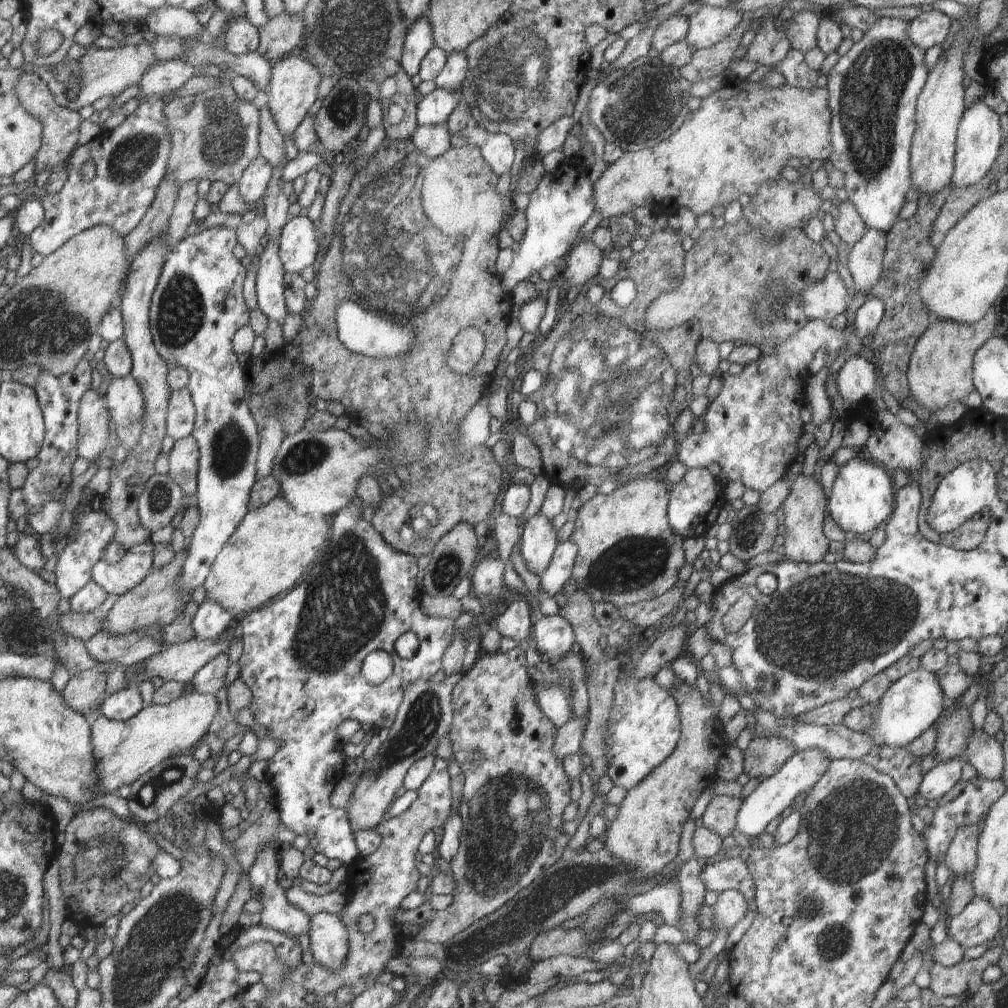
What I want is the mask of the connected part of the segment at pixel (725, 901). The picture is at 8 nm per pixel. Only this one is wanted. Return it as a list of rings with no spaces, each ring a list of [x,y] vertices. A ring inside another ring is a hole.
[[[729,889],[719,893],[718,899],[712,910],[716,913],[715,925],[712,928],[716,932],[722,928],[730,932],[736,923],[748,912],[747,901],[736,890]]]

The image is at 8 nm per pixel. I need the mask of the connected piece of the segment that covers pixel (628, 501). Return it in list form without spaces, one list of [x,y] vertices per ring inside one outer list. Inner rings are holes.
[[[639,479],[628,481],[624,485],[620,485],[612,494],[608,496],[597,494],[588,502],[584,502],[583,506],[579,509],[576,515],[576,524],[574,524],[574,533],[571,536],[572,543],[577,549],[577,556],[573,565],[571,573],[571,580],[576,584],[578,589],[581,589],[594,604],[596,602],[609,602],[618,607],[626,607],[627,605],[634,605],[641,601],[650,601],[662,594],[671,590],[679,580],[679,572],[685,563],[685,552],[683,551],[683,543],[685,539],[679,536],[670,527],[667,520],[667,505],[669,504],[669,495],[667,494],[665,486],[661,483],[649,479]]]

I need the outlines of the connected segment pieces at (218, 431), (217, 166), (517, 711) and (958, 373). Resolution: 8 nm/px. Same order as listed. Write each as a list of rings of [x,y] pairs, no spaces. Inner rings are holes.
[[[224,225],[183,239],[169,252],[149,307],[149,326],[154,348],[166,363],[172,363],[172,366],[187,371],[187,388],[195,407],[195,424],[191,436],[199,455],[197,510],[200,519],[194,535],[187,542],[187,558],[176,584],[184,593],[194,593],[198,587],[204,585],[216,556],[249,512],[249,495],[257,482],[256,468],[261,437],[246,399],[245,371],[232,349],[234,334],[238,328],[249,324],[250,312],[243,298],[243,282],[247,270],[234,257],[233,249],[236,244],[236,230],[230,230]]]
[[[218,86],[203,94],[174,97],[164,108],[171,141],[165,172],[178,187],[202,180],[237,184],[246,168],[260,156],[260,114],[250,101],[237,96],[231,86]]]
[[[480,644],[480,653],[476,662],[468,672],[463,674],[460,681],[456,684],[453,691],[455,718],[453,719],[452,729],[447,735],[450,741],[452,741],[452,751],[454,752],[454,758],[459,765],[461,774],[464,778],[464,787],[462,792],[462,799],[460,806],[456,806],[456,812],[461,817],[462,822],[462,837],[460,847],[456,857],[446,867],[452,874],[456,889],[454,890],[453,902],[449,908],[444,910],[437,910],[433,920],[429,923],[421,924],[422,930],[418,936],[412,936],[408,932],[406,937],[412,937],[414,939],[421,939],[422,941],[429,941],[430,943],[444,943],[454,938],[458,934],[461,934],[464,930],[467,930],[472,924],[477,921],[483,920],[486,916],[493,914],[496,910],[499,910],[506,902],[514,899],[524,888],[527,888],[538,878],[543,876],[546,870],[549,870],[553,865],[560,862],[560,858],[567,849],[567,845],[571,840],[563,826],[563,813],[564,809],[570,804],[571,793],[570,784],[566,772],[563,770],[563,760],[560,757],[556,757],[553,752],[553,745],[555,737],[557,736],[557,729],[553,726],[553,723],[542,713],[540,706],[538,705],[537,698],[535,697],[535,690],[533,689],[533,682],[528,676],[528,664],[525,656],[525,652],[516,647],[508,652],[496,651],[486,652]],[[474,752],[480,752],[482,755],[482,762],[480,764],[472,764],[472,754]]]
[[[992,308],[979,322],[967,324],[958,321],[938,321],[933,315],[929,326],[917,339],[909,361],[907,382],[911,396],[930,410],[931,415],[952,402],[966,403],[973,386],[973,359],[997,326],[998,316]]]

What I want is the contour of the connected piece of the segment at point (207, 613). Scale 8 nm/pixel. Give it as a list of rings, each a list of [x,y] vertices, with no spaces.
[[[207,599],[199,606],[191,623],[195,638],[198,641],[216,639],[228,633],[235,620],[218,604]]]

